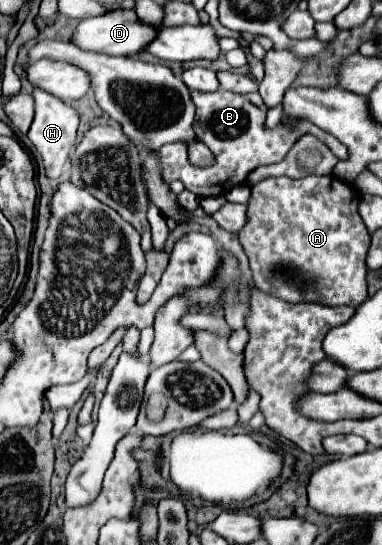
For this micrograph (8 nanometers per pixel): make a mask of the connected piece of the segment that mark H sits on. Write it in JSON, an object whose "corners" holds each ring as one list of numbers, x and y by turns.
{"corners":[[34,89,34,99,36,99,36,115,34,115,32,127,28,131,28,139,32,141,32,145,38,149,38,153,44,159,46,177,58,179,62,175,64,163,70,157,70,149,74,147,76,129,78,129,78,113,72,107,68,107,66,103,62,103,58,97,54,97,42,89]]}

